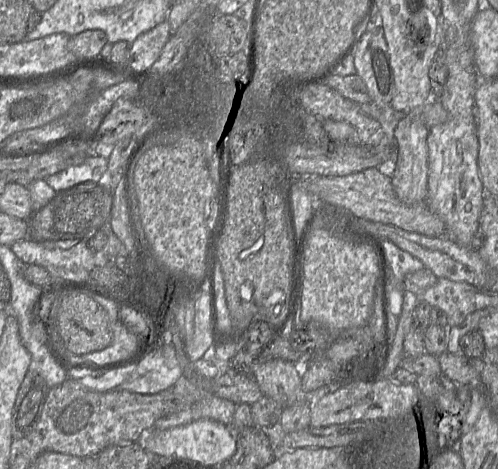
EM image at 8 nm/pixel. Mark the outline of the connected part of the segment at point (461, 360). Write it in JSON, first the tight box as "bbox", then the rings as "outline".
{"bbox":[438,352,482,386],"outline":[[[445,352],[438,357],[442,375],[447,379],[467,386],[481,385],[482,359],[471,359],[464,355]]]}

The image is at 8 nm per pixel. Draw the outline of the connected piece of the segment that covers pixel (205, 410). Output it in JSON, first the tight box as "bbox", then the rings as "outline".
{"bbox":[154,377,236,430],"outline":[[[180,377],[172,386],[173,402],[168,414],[158,419],[154,428],[167,430],[200,419],[210,419],[233,426],[236,404],[213,394],[204,385]]]}

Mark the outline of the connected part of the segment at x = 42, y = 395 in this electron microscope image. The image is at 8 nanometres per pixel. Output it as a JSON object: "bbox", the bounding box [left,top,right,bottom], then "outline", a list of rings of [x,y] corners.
{"bbox":[12,371,49,441],"outline":[[[27,371],[19,388],[12,416],[12,441],[31,434],[38,425],[49,387],[37,371]]]}

